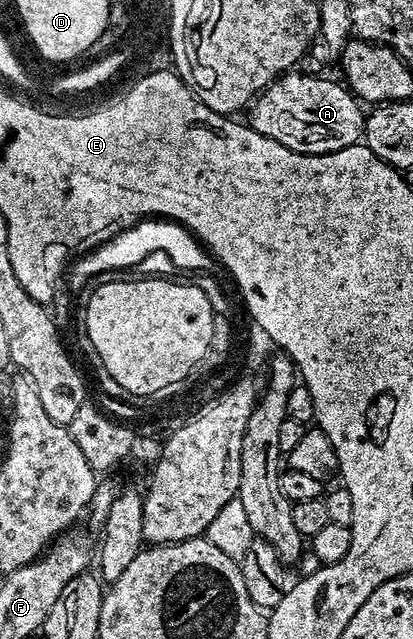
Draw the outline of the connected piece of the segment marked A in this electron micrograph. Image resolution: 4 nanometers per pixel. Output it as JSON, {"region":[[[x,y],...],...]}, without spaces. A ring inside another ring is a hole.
{"region":[[[296,73],[280,75],[252,99],[247,125],[299,154],[329,154],[357,145],[364,137],[366,114],[356,95],[339,81]]]}

